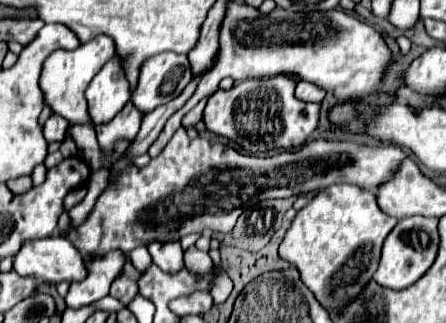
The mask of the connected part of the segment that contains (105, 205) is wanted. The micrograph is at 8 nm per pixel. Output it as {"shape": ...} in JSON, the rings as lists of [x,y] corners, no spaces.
{"shape":[[[181,127],[147,167],[131,167],[123,171],[119,181],[101,193],[89,219],[77,227],[79,239],[75,241],[75,247],[83,255],[103,253],[109,249],[129,253],[139,245],[149,245],[151,241],[179,241],[183,235],[201,233],[205,229],[227,233],[235,227],[237,217],[261,199],[285,199],[299,193],[317,191],[319,187],[333,183],[351,183],[367,191],[375,191],[379,183],[385,183],[393,175],[401,159],[405,159],[405,153],[395,145],[367,147],[351,141],[327,139],[315,139],[297,151],[283,151],[275,157],[253,157],[243,155],[225,143],[211,143],[201,137],[189,139],[187,131]]]}

